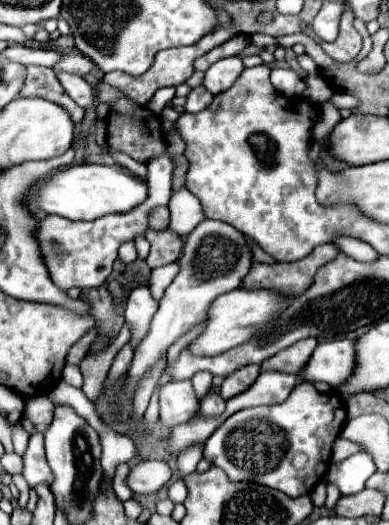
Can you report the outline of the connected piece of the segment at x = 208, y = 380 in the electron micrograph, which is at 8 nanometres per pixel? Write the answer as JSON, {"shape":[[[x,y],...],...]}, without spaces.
{"shape":[[[198,372],[198,374],[192,376],[192,384],[194,384],[194,390],[196,390],[198,398],[202,398],[212,388],[212,374]]]}

